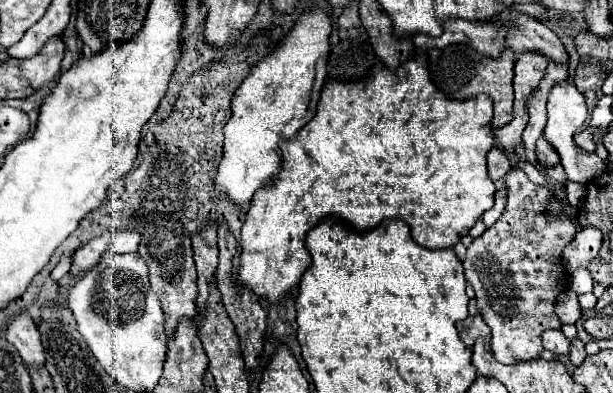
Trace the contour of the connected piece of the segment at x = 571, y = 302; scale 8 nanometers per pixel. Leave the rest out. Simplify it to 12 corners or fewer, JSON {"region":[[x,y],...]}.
{"region":[[574,290],[558,296],[556,314],[562,324],[576,324],[582,316]]}

